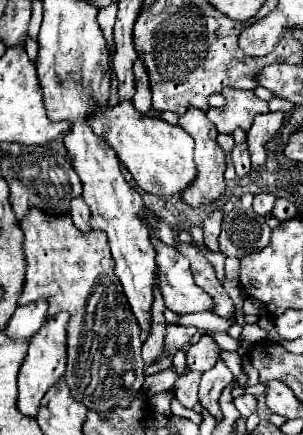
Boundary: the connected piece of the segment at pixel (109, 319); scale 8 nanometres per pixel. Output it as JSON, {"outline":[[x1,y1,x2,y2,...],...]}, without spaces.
{"outline":[[29,208,21,220,21,228,25,232,27,274,19,304,47,298,47,316,61,310,71,314,67,326,65,380,73,398,97,412,111,410,113,406,129,406,133,394,137,394,145,380,145,362,141,358,143,342,141,328,113,274,107,236,101,230,81,232,69,214,49,214,41,208]]}

